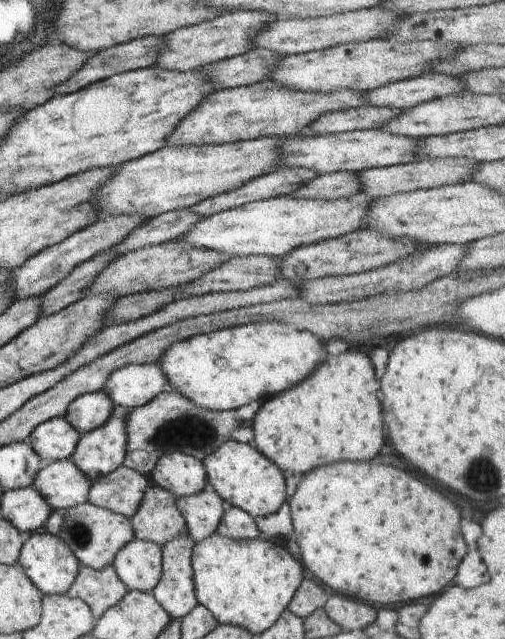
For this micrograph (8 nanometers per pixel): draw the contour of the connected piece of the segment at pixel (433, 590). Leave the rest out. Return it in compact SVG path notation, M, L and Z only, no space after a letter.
M333 463L305 475L289 499L293 533L305 567L343 597L375 605L397 605L425 599L445 591L467 555L461 535L461 511L443 493L393 465Z

